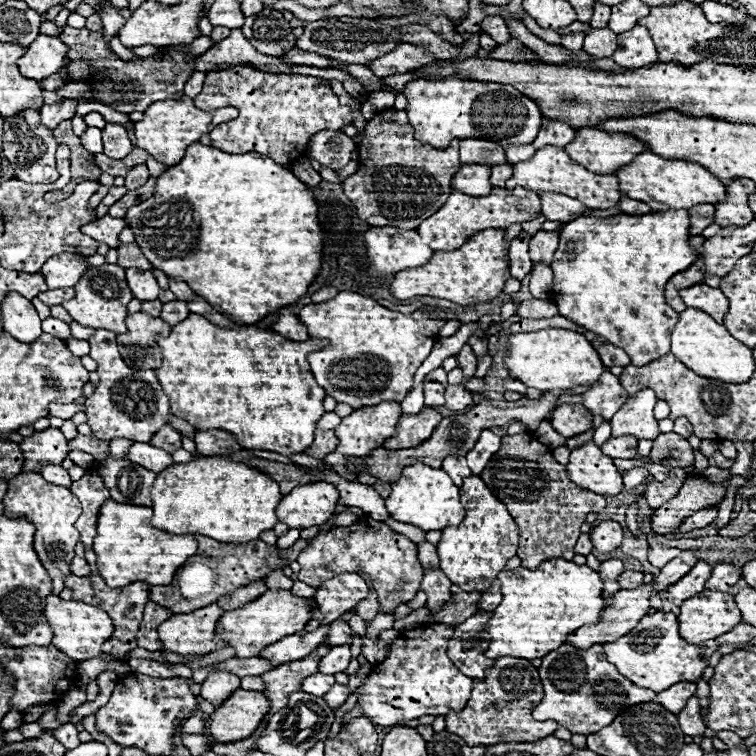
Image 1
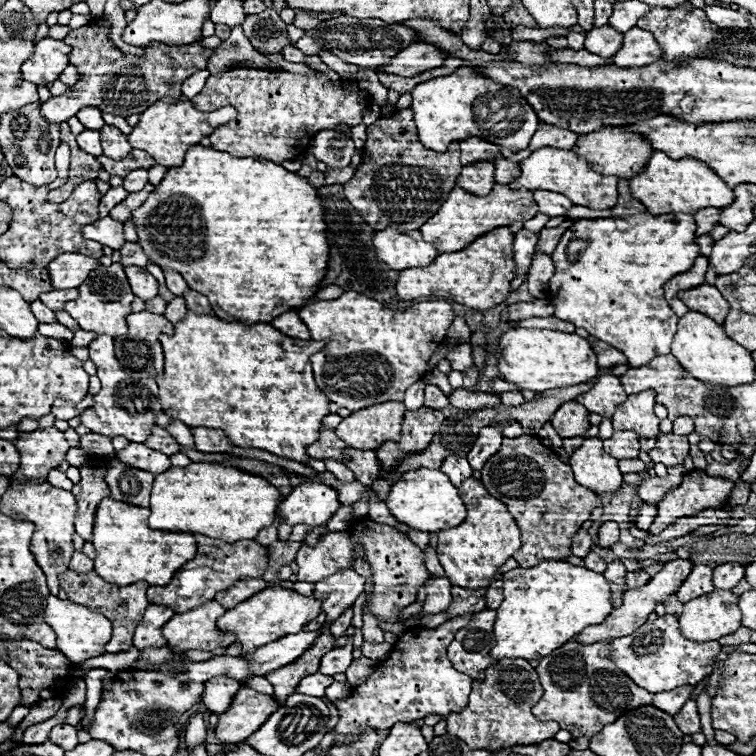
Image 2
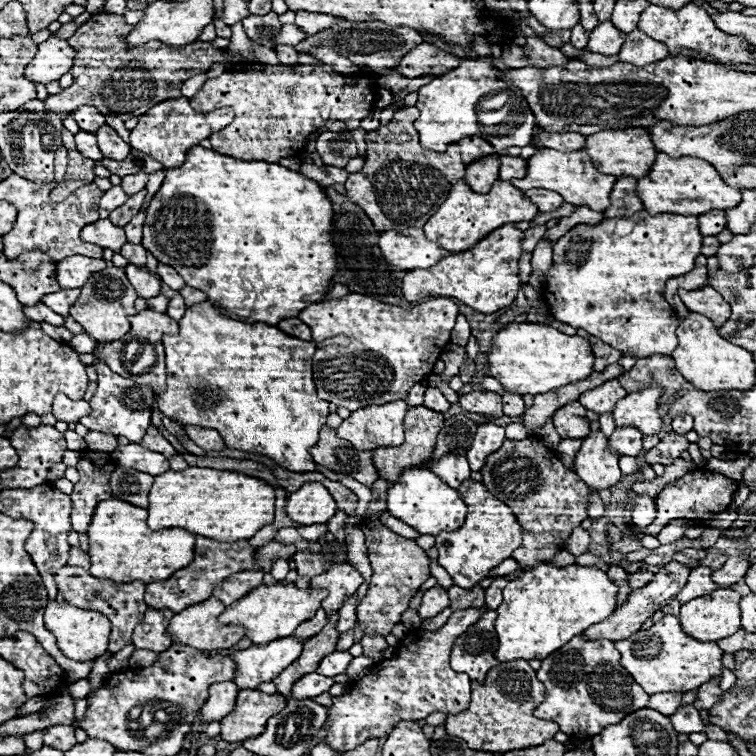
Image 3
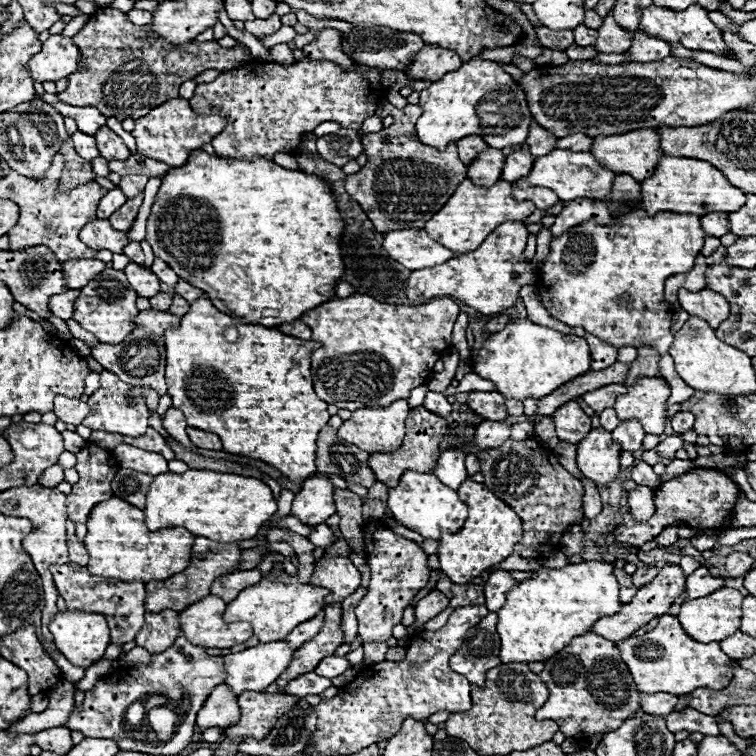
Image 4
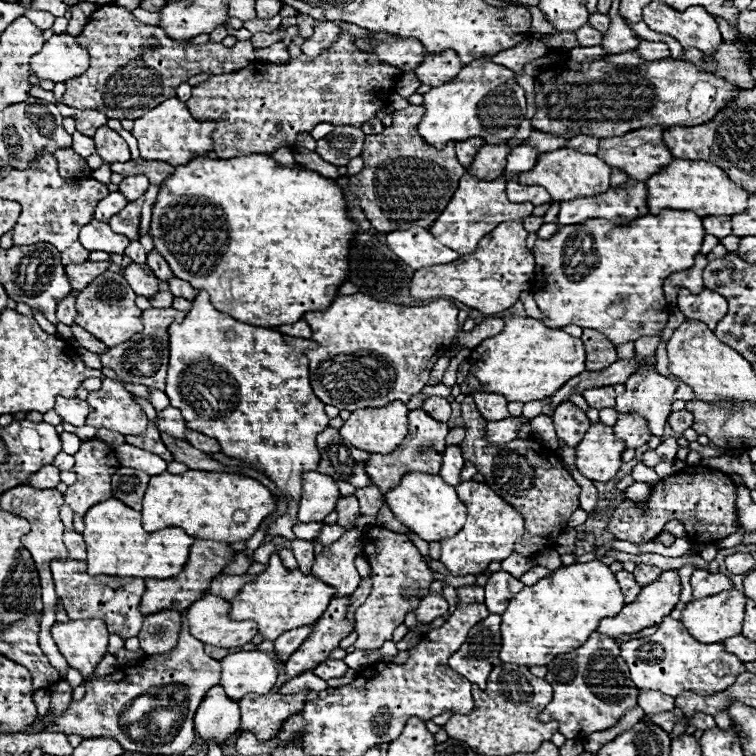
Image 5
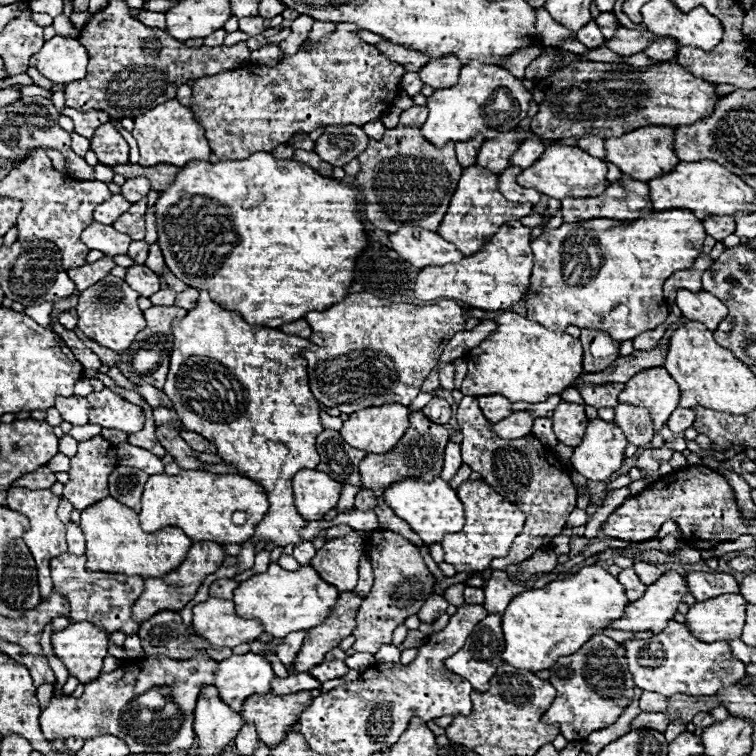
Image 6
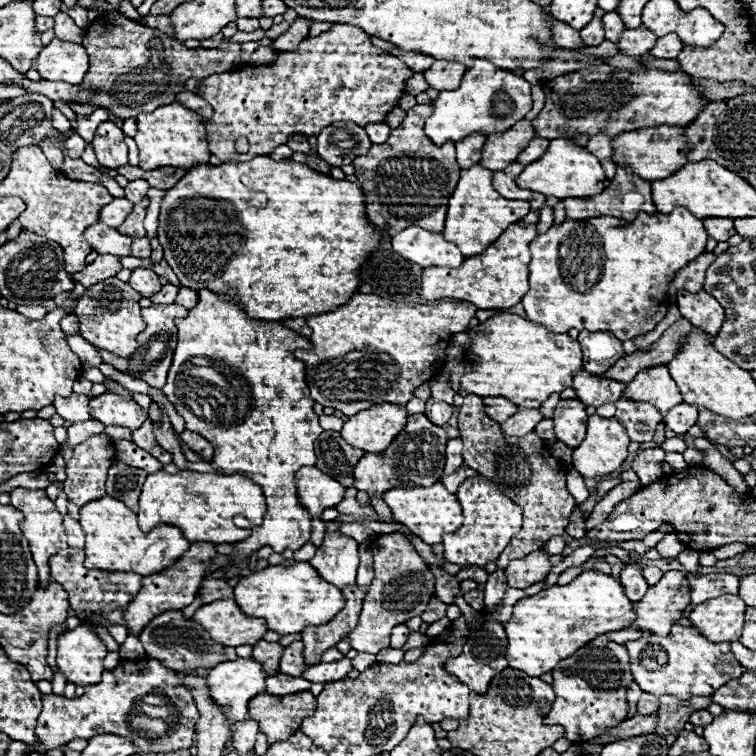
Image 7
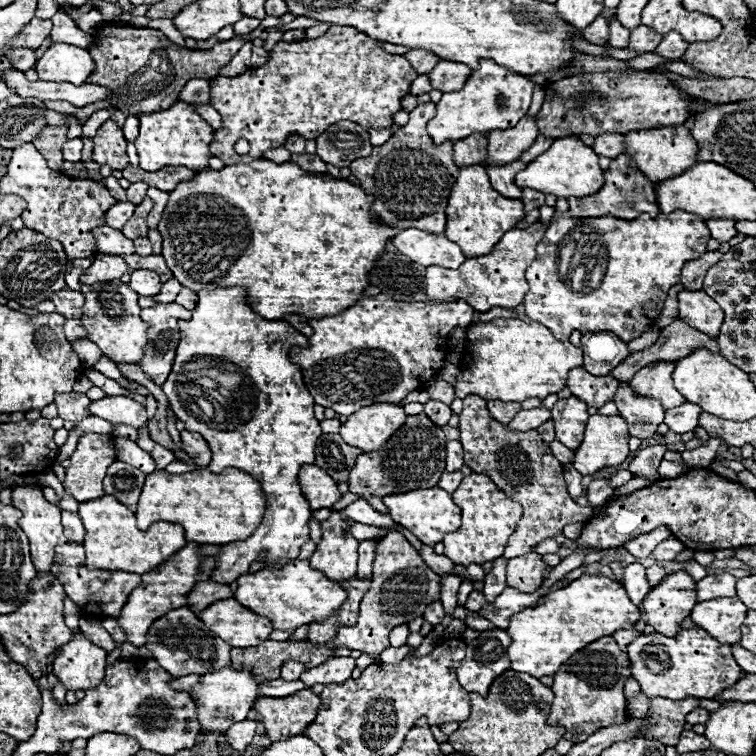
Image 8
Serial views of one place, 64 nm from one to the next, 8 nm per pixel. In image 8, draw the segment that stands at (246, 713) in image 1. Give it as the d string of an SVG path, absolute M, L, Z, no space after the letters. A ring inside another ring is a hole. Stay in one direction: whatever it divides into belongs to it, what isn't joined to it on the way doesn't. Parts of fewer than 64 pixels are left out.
M308 688L286 698L262 696L254 700L254 710L262 716L266 736L272 742L302 734L304 728L316 718L318 706L320 696Z

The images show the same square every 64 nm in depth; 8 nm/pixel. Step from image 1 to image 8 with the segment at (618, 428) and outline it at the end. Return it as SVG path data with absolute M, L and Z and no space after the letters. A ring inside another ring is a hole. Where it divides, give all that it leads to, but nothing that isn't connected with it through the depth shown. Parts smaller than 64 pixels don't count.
M674 362L648 364L646 368L642 368L642 370L636 372L636 376L630 380L630 388L638 396L660 400L660 404L662 404L664 410L680 406L686 400L674 388L672 370L674 370Z

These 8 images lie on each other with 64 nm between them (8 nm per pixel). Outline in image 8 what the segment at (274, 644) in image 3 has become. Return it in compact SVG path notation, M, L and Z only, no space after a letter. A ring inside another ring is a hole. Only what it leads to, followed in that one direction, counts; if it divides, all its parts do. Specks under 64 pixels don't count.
M232 666L220 668L218 672L210 672L204 674L200 678L200 684L194 686L194 702L198 708L198 720L200 726L204 730L218 730L218 732L226 732L234 722L246 720L252 704L258 696L256 688L260 688L256 676L250 670L236 670Z

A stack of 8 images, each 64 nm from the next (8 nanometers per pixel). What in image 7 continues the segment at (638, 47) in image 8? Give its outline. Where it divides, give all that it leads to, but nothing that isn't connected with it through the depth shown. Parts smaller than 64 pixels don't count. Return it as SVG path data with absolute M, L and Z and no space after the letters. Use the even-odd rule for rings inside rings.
M641 25L638 28L626 28L620 36L620 40L616 42L616 48L626 54L626 56L642 56L648 52L648 48L652 48L656 44L658 36L648 32L646 28Z

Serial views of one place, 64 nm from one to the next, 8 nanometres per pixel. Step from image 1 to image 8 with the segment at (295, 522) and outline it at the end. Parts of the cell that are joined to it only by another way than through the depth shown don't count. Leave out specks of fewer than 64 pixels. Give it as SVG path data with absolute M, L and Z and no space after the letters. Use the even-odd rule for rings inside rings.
M304 464L300 468L298 482L312 510L330 508L342 498L336 480L332 480L332 476L328 476L322 468L316 468L314 464Z

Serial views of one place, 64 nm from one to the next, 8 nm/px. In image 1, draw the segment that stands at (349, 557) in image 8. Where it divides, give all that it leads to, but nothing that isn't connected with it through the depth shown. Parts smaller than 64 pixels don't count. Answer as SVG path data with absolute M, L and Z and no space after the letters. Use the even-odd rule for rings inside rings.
M354 572L340 574L340 576L324 582L314 594L316 604L318 604L320 612L324 614L322 626L332 624L344 612L356 608L368 596L368 592L370 592L370 588L368 588L366 580Z

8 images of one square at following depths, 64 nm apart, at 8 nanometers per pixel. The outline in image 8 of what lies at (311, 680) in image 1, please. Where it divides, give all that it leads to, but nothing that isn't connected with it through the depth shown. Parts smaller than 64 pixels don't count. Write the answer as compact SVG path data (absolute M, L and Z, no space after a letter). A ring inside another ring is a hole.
M278 678L278 680L264 682L258 690L258 696L292 696L292 692L298 692L300 688L308 688L308 686L300 680L288 682L284 678Z

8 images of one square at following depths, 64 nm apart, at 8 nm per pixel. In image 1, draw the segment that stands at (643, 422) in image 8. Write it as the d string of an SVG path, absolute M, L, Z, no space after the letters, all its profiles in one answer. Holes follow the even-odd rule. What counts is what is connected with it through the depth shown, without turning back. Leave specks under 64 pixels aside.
M624 436L624 438L612 438L608 444L602 446L602 452L612 458L636 458L636 446L638 440L634 436Z

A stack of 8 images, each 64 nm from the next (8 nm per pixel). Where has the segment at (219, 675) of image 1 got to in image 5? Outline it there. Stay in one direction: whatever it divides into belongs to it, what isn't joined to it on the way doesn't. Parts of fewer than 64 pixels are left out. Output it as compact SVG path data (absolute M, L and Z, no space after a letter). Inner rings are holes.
M222 686L210 688L196 712L194 726L206 742L214 738L216 744L224 744L240 728L238 702L228 698Z

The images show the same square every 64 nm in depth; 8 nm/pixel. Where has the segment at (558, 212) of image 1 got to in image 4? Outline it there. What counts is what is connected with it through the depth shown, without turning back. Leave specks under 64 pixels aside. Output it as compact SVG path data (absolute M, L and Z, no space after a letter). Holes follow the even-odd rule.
M514 186L514 198L516 200L530 200L540 210L548 210L550 206L560 202L560 200L556 200L554 192L548 192L548 188L524 188L522 190L522 188Z

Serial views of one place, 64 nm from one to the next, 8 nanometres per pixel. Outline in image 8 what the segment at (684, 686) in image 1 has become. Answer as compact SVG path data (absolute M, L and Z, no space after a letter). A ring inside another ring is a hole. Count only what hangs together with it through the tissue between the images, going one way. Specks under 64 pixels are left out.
M638 694L634 698L628 698L628 716L630 718L644 718L650 708L650 698L644 694Z

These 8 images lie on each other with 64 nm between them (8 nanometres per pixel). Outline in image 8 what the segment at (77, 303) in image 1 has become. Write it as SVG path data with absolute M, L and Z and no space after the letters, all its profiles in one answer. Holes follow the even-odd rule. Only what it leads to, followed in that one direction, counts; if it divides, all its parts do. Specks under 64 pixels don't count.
M120 280L82 286L82 294L86 300L82 306L82 324L88 332L88 340L92 340L104 352L104 356L112 358L114 362L140 362L142 350L146 346L148 324L140 318L138 294Z

